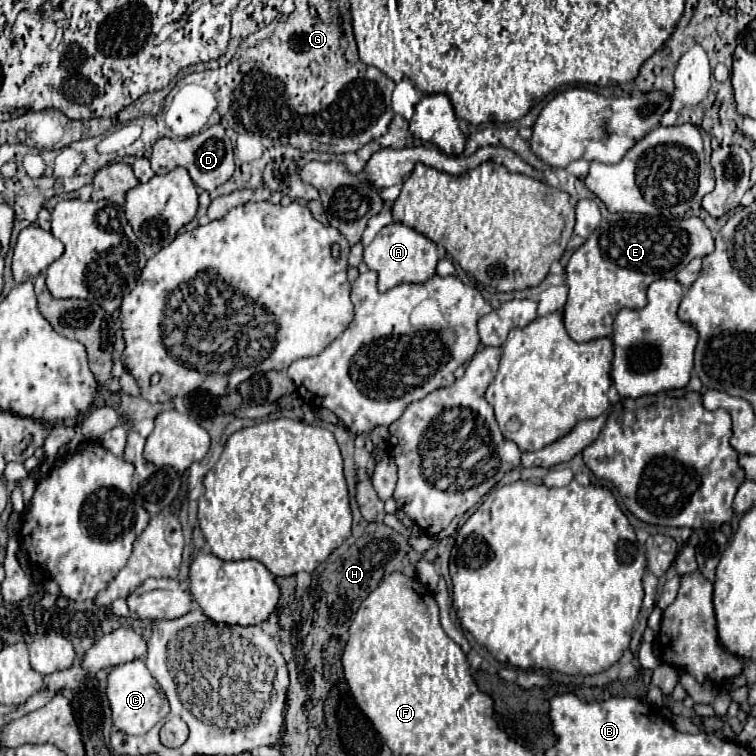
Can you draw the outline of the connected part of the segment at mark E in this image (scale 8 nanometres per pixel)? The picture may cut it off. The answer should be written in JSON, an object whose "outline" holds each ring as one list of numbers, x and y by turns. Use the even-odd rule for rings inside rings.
{"outline":[[624,214,606,228,594,230,566,264,568,302,562,310,566,332,576,342,612,336,612,324,622,308,640,310,646,304,646,288,662,278,674,278,692,258,708,256,714,238,708,226,692,216,666,220,658,216]]}

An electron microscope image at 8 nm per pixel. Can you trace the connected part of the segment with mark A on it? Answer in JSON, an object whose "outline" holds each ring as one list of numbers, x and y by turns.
{"outline":[[400,222,384,226,378,236,366,246,364,262,370,270,378,272,378,288,386,292,398,284,422,284,436,274,438,264,438,250,436,244,430,242,426,236,418,234,414,228,408,228]]}

